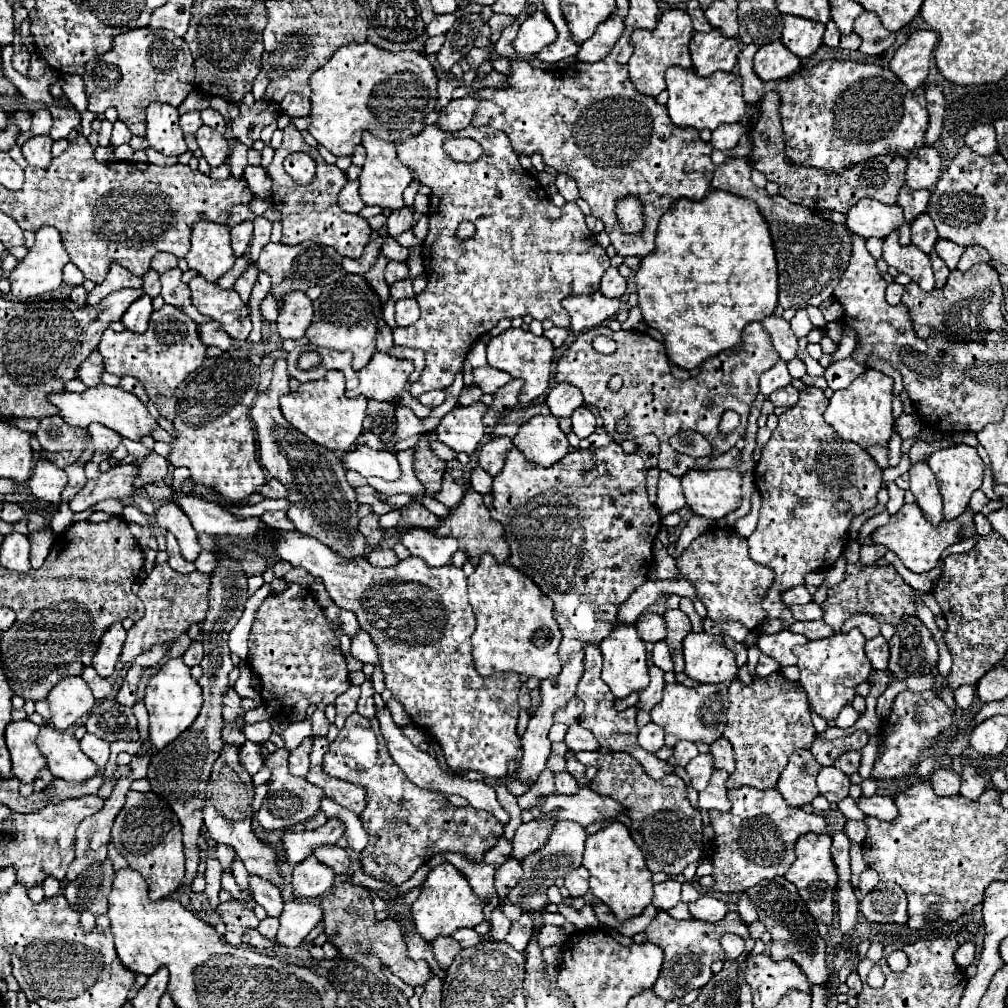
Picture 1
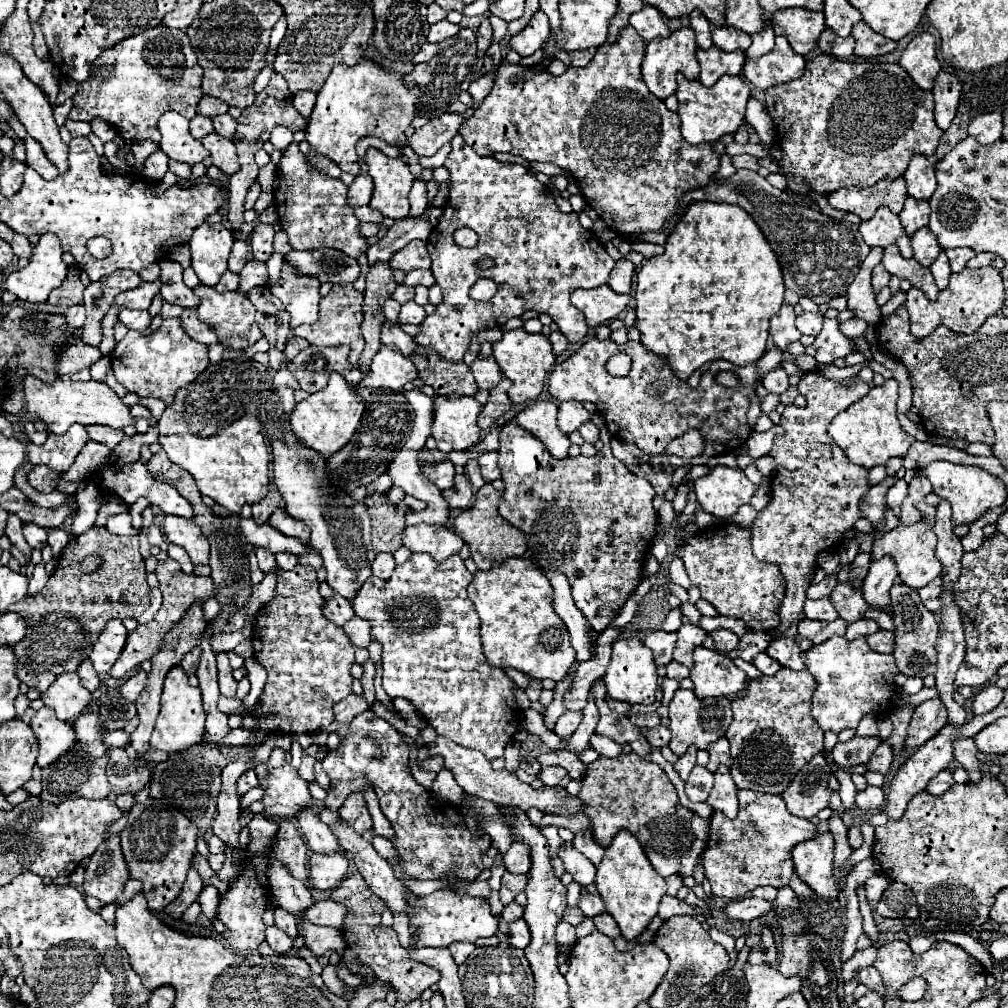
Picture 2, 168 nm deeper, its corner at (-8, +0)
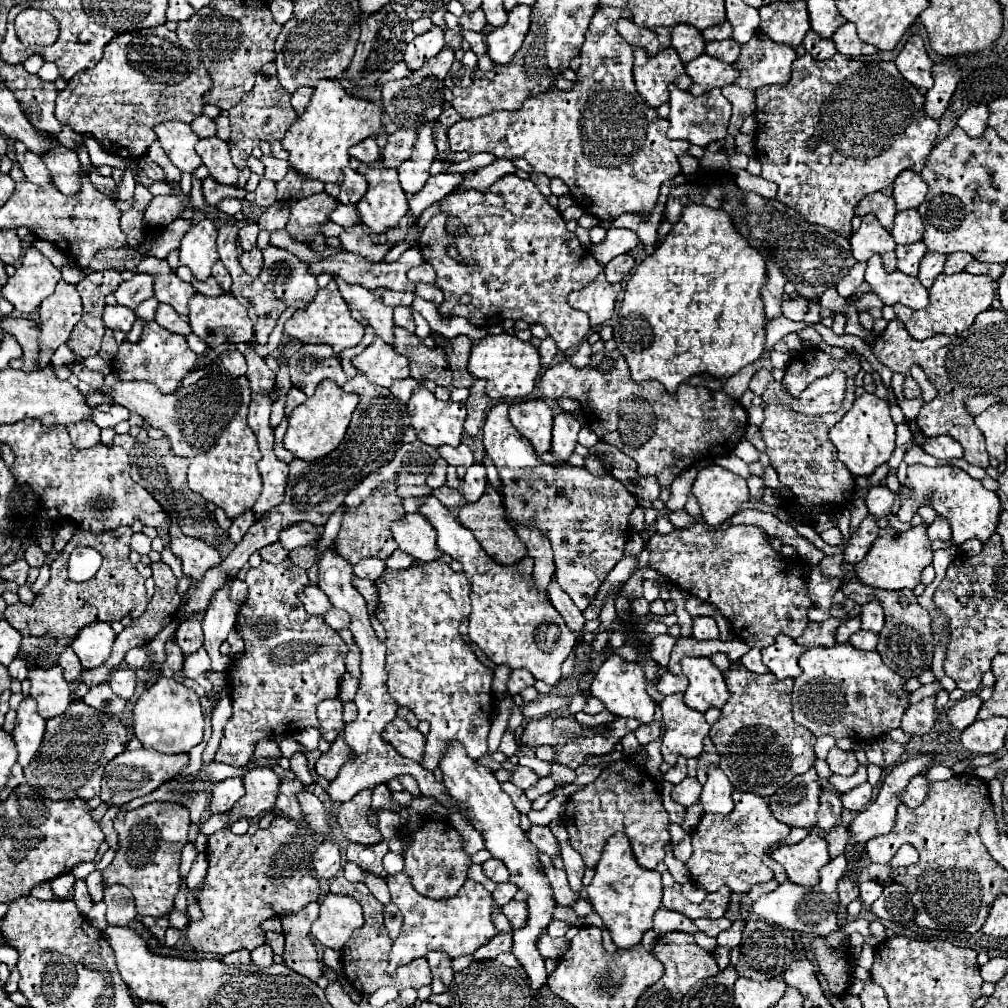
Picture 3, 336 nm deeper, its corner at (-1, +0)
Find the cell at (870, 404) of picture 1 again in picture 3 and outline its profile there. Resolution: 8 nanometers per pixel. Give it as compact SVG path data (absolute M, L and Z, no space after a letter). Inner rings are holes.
M864 393L852 405L852 409L830 429L830 439L838 449L840 461L850 469L854 477L870 477L874 469L886 463L894 451L896 423L890 417L890 407L874 393Z

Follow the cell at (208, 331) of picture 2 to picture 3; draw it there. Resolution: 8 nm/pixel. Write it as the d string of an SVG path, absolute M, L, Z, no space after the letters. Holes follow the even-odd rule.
M164 303L158 305L154 321L156 321L158 325L162 325L164 329L168 329L168 331L172 331L172 333L178 333L178 335L188 335L188 333L192 333L188 321L184 321L182 317L178 317L178 313L174 313L174 309L170 309L170 305L164 305Z

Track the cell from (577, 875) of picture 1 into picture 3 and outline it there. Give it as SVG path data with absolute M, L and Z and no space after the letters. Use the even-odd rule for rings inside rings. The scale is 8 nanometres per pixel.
M530 825L530 829L526 831L526 837L544 853L548 853L550 857L558 855L560 853L560 845L558 841L554 839L552 831L548 825Z

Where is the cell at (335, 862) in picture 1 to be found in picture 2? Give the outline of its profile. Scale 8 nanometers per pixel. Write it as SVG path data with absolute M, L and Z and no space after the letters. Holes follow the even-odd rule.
M307 809L305 813L299 813L297 821L313 853L347 853L345 849L341 849L331 829L325 823L317 821L317 813L313 813L311 809Z

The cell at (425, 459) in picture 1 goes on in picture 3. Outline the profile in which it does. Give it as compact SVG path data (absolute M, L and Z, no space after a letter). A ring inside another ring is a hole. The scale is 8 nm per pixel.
M436 459L436 463L434 463L434 469L432 469L432 473L428 475L428 479L426 479L426 485L430 485L432 489L436 489L436 487L442 487L444 483L446 483L446 461L442 461L442 459Z

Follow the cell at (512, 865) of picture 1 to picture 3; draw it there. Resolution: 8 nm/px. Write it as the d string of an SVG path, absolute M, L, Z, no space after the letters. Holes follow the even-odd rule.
M500 883L498 887L496 887L496 891L494 891L494 901L502 907L502 905L506 905L508 901L512 901L512 897L516 895L516 885L514 883Z

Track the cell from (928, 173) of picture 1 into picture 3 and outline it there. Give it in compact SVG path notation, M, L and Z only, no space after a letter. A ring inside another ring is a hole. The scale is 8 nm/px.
M902 171L894 181L894 193L892 193L892 197L896 201L896 209L898 211L918 209L918 205L926 197L926 191L928 191L928 187L918 173Z

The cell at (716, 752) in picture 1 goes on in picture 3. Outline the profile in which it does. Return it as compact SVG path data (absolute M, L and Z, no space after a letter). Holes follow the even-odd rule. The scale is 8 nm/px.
M706 737L704 749L702 749L700 757L698 757L698 777L696 777L702 785L706 783L706 769L708 769L710 763L718 763L718 751L716 751L714 743L710 741L710 737Z

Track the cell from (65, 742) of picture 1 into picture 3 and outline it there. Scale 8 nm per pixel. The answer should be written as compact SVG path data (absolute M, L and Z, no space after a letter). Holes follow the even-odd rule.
M28 695L18 707L16 707L16 727L12 733L12 739L18 749L18 763L24 767L32 761L34 753L38 751L42 737L44 737L46 721L38 717L36 701Z

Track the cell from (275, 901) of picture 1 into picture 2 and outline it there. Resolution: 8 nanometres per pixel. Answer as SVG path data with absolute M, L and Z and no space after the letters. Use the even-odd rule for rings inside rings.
M275 907L275 927L283 929L287 935L291 935L293 939L297 937L297 925L295 925L295 917L293 913L287 913L281 907Z

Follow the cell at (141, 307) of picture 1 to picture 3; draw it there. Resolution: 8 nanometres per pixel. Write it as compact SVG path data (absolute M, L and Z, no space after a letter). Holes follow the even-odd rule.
M106 305L104 307L104 313L102 313L102 323L104 327L116 331L130 331L132 329L132 323L134 323L134 311L132 309L126 309L122 305Z

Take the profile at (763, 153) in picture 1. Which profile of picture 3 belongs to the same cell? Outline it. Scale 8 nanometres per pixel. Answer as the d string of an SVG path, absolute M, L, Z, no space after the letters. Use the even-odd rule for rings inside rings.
M872 193L872 195L866 195L860 203L858 203L858 209L856 209L856 215L864 217L864 215L876 215L876 219L880 221L880 225L890 231L892 229L892 223L894 223L894 215L896 215L896 205L894 205L894 197L886 197L886 195L880 195L880 193Z

